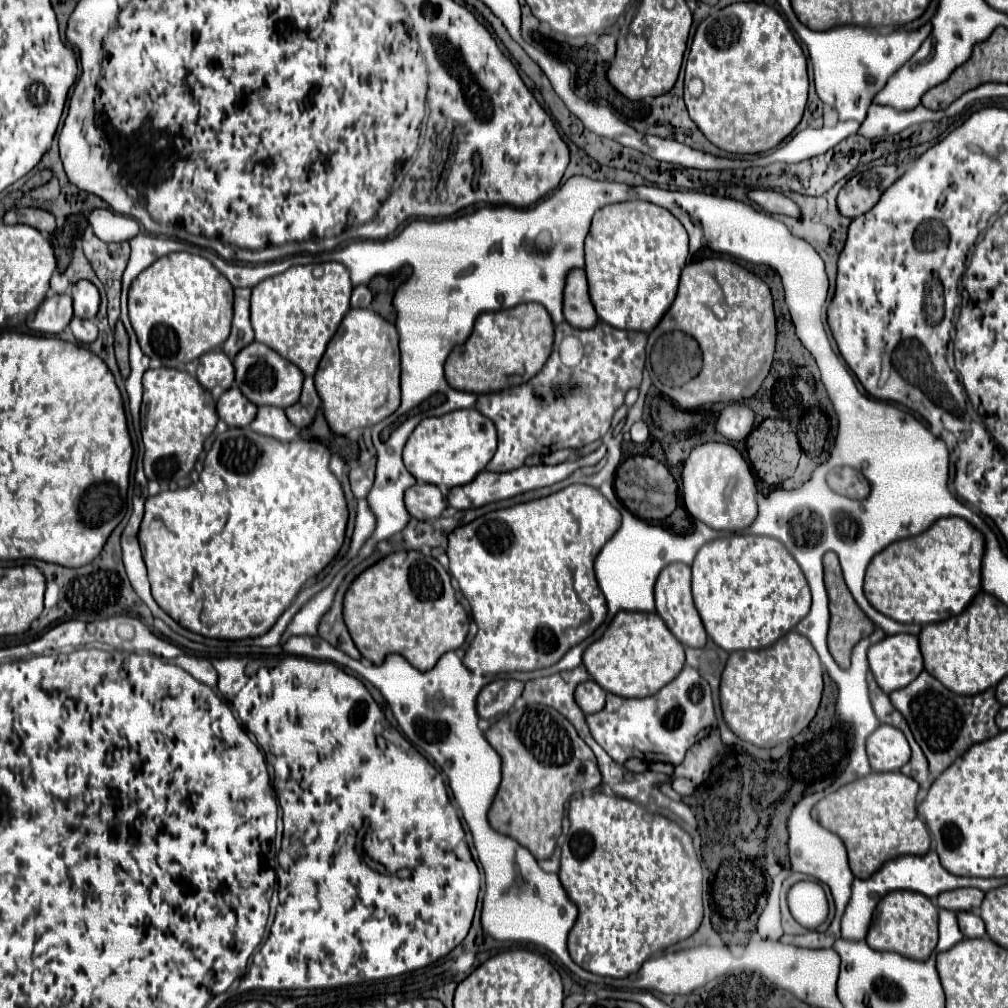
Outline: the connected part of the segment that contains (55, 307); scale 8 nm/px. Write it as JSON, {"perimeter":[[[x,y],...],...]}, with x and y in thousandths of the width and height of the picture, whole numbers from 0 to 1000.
{"perimeter":[[[66,292],[47,294],[33,313],[27,315],[27,323],[43,331],[59,331],[72,315],[70,296]]]}

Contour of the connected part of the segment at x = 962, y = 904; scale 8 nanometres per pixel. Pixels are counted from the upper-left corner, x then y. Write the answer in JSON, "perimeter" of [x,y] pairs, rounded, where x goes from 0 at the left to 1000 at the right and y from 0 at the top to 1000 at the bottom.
{"perimeter":[[[951,881],[951,883],[932,887],[930,899],[945,903],[945,905],[959,903],[959,905],[971,907],[971,899],[973,899],[975,891],[977,891],[977,885],[971,881]]]}

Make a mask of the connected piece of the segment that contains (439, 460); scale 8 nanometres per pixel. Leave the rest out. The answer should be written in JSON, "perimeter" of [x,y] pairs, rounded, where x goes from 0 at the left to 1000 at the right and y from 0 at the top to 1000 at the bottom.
{"perimeter":[[[451,407],[436,415],[420,417],[410,431],[406,433],[400,458],[404,466],[414,474],[414,478],[426,479],[434,482],[459,482],[465,480],[475,468],[481,466],[483,458],[489,454],[493,446],[493,427],[475,407]]]}

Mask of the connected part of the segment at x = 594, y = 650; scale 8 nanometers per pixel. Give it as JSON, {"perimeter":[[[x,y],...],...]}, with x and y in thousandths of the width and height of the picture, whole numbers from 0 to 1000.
{"perimeter":[[[614,607],[602,621],[596,635],[588,637],[578,659],[586,673],[600,685],[620,692],[652,688],[664,679],[680,659],[678,639],[668,631],[660,617],[650,607]]]}

